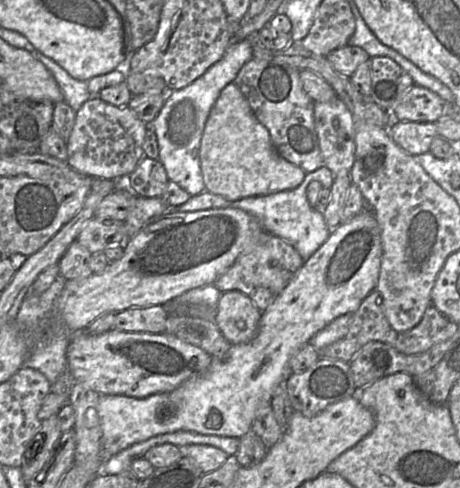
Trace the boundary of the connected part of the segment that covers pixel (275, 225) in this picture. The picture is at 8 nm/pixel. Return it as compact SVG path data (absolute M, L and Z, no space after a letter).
M325 166L306 173L303 182L292 190L284 190L266 196L251 196L239 200L227 200L224 197L212 194L205 190L176 207L168 207L167 214L175 212L193 212L215 208L238 208L252 215L267 232L276 235L290 243L301 255L304 261L308 260L328 239L332 230L327 226L323 210L313 208L307 199L306 190L311 181L318 181L323 188L331 188L334 174Z

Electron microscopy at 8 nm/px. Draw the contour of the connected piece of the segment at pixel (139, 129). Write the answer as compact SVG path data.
M92 96L76 112L75 123L66 142L67 164L76 172L114 181L125 181L144 158L143 142L149 125L142 122L129 108L116 107L104 102L98 96Z

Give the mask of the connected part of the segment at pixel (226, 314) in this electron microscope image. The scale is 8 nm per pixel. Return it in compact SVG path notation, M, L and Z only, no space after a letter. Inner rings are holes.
M233 290L221 293L215 323L229 343L242 344L255 337L261 315L250 296Z

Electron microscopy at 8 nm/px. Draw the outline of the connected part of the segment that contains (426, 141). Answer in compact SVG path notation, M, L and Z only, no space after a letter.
M398 122L389 131L393 141L412 156L429 152L432 141L439 137L436 123Z

